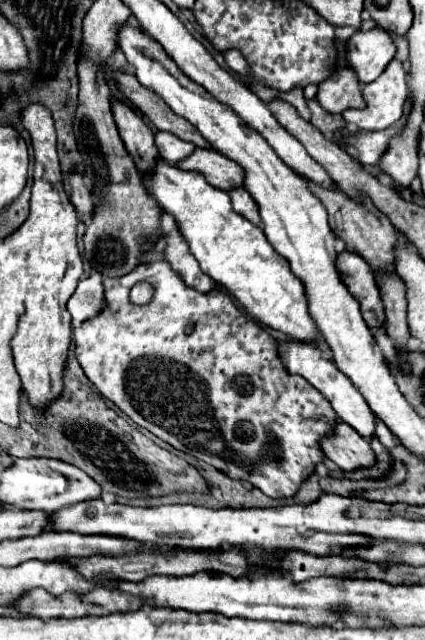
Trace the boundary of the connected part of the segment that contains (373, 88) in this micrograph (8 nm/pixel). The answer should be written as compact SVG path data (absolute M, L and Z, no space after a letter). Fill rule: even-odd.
M392 61L384 73L364 85L366 109L348 109L342 117L360 129L388 129L402 117L408 99L408 73L400 61Z

